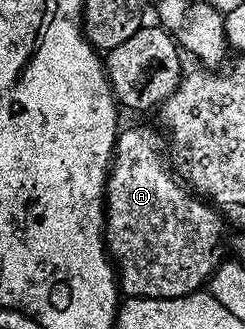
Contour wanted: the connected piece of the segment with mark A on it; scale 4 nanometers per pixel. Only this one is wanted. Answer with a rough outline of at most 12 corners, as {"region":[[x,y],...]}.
{"region":[[122,129],[105,241],[120,293],[198,293],[225,219]]}

